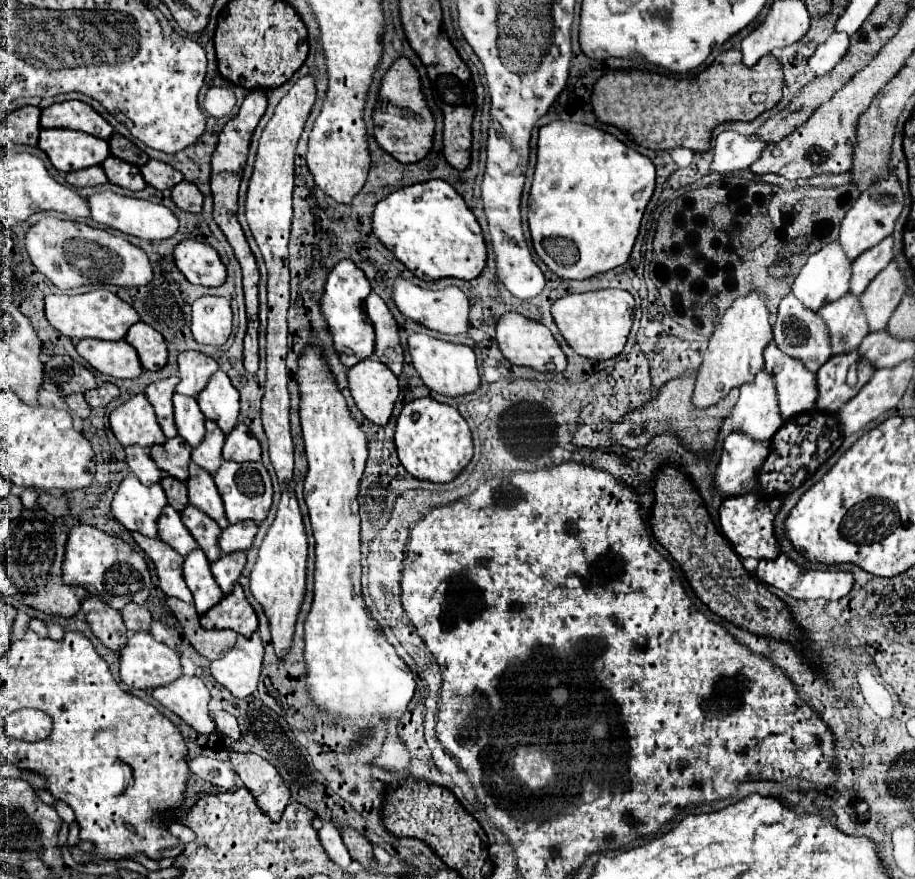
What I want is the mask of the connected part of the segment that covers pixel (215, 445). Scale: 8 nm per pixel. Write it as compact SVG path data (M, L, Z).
M207 421L205 427L207 427L205 439L201 441L199 447L193 449L191 459L193 459L201 469L205 469L209 475L215 475L215 471L217 471L219 465L223 463L221 449L223 449L223 443L225 443L225 433L217 427L215 421Z

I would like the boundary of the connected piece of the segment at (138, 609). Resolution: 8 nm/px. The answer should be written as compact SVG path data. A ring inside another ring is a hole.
M127 603L125 609L121 611L121 615L123 615L125 627L129 629L129 633L139 633L139 631L151 629L151 613L143 605Z

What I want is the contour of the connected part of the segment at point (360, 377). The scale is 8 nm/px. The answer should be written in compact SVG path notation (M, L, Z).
M375 357L349 369L349 389L361 413L375 425L387 425L399 397L397 377Z

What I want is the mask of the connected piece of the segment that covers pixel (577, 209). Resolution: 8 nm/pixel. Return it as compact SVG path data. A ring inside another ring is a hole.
M573 121L541 127L531 187L535 217L529 217L537 255L563 279L589 279L623 265L631 255L653 189L653 163L611 133Z

